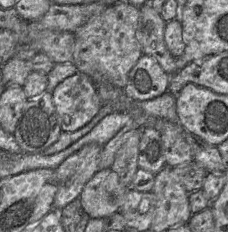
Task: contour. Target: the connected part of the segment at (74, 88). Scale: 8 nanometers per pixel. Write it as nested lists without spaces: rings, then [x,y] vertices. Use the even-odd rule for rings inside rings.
[[[77,72],[52,91],[53,103],[62,131],[74,132],[89,123],[102,107],[95,84]]]

